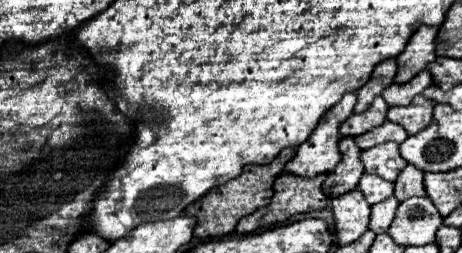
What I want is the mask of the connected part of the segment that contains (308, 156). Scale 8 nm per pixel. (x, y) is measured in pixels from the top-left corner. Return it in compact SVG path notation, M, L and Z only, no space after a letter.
M348 92L342 100L332 106L318 122L314 132L302 142L296 150L296 156L286 164L284 172L296 172L300 176L326 174L336 168L342 154L338 148L340 142L340 124L352 114L356 104L356 94Z

